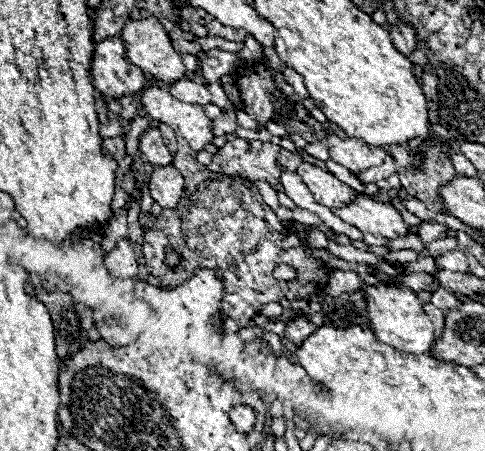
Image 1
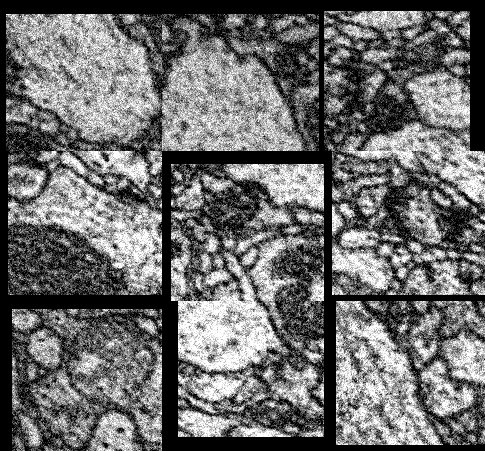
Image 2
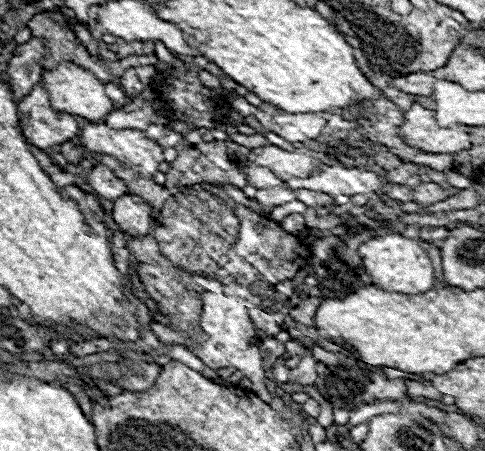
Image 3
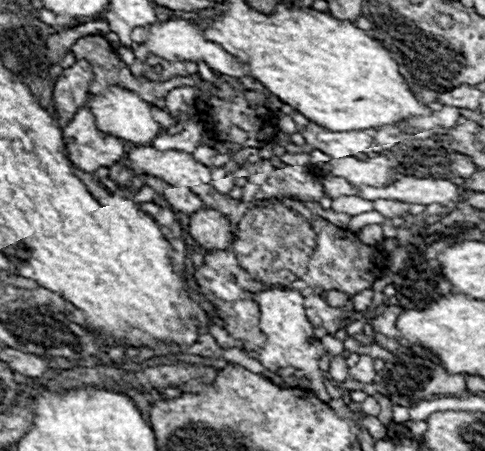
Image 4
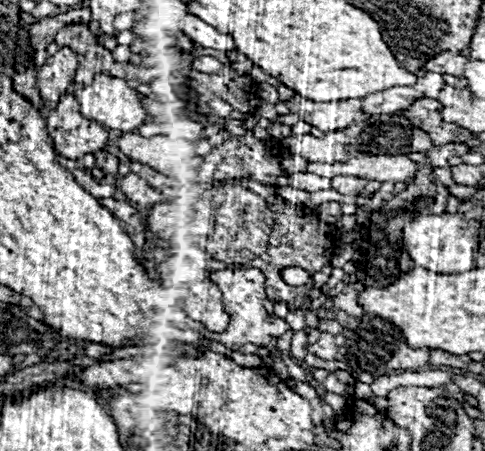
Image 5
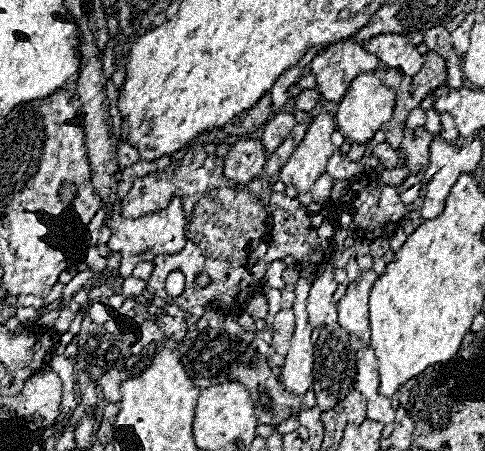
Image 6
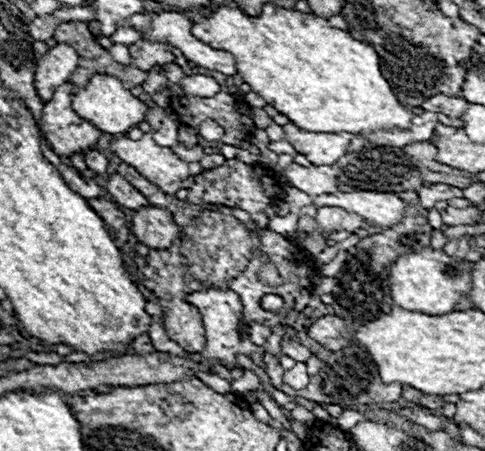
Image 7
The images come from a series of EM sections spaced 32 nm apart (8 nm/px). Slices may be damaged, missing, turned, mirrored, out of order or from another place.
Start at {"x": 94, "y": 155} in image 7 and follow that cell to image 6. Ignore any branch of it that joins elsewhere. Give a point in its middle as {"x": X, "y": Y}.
{"x": 306, "y": 101}

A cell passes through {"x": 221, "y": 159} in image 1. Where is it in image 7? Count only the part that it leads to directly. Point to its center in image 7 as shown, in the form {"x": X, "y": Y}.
{"x": 234, "y": 185}

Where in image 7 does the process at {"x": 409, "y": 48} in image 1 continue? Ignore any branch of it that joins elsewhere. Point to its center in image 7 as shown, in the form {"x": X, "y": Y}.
{"x": 324, "y": 2}

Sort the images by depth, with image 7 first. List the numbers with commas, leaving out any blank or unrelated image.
7, 6, 5, 4, 3, 2, 1

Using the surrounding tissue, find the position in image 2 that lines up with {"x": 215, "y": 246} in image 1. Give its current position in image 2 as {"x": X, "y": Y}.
{"x": 110, "y": 389}

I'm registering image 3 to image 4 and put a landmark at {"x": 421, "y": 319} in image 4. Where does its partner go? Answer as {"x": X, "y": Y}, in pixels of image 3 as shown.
{"x": 341, "y": 310}

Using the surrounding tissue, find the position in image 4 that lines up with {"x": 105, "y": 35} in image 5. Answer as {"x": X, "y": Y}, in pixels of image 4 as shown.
{"x": 123, "y": 47}

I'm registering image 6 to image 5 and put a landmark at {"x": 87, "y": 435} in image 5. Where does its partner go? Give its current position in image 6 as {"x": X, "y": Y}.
{"x": 34, "y": 71}

